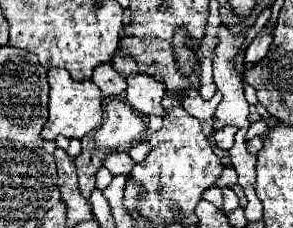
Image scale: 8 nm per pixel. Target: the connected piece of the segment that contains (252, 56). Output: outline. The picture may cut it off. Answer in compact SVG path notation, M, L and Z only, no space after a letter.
M265 27L265 29L253 39L253 43L247 47L247 53L245 53L245 61L243 61L243 67L245 67L245 69L257 65L257 61L261 61L261 59L267 55L269 45L271 45L271 41L273 41L271 35L273 35L273 29L271 29L271 27Z

